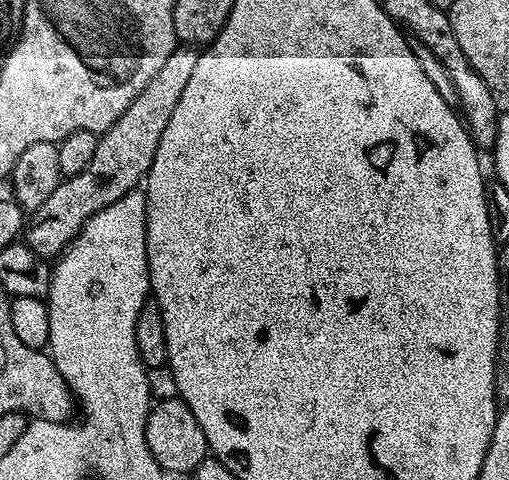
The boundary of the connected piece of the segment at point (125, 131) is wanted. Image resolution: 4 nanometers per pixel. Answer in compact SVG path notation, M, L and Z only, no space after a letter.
M194 46L174 48L172 54L168 54L164 66L160 66L160 70L152 77L152 82L148 82L148 86L136 94L132 106L128 106L128 110L124 110L124 114L112 122L107 132L99 135L92 162L88 162L80 174L65 177L44 201L44 206L32 213L24 232L24 243L37 256L61 256L78 237L78 231L86 225L87 220L100 214L100 210L112 202L122 200L124 194L135 191L143 183L146 172L152 166L152 158L156 158L160 134L164 134L164 126L168 126L168 118L172 118L176 102L180 102L180 94L184 94L184 85L188 83L199 55L199 49Z

